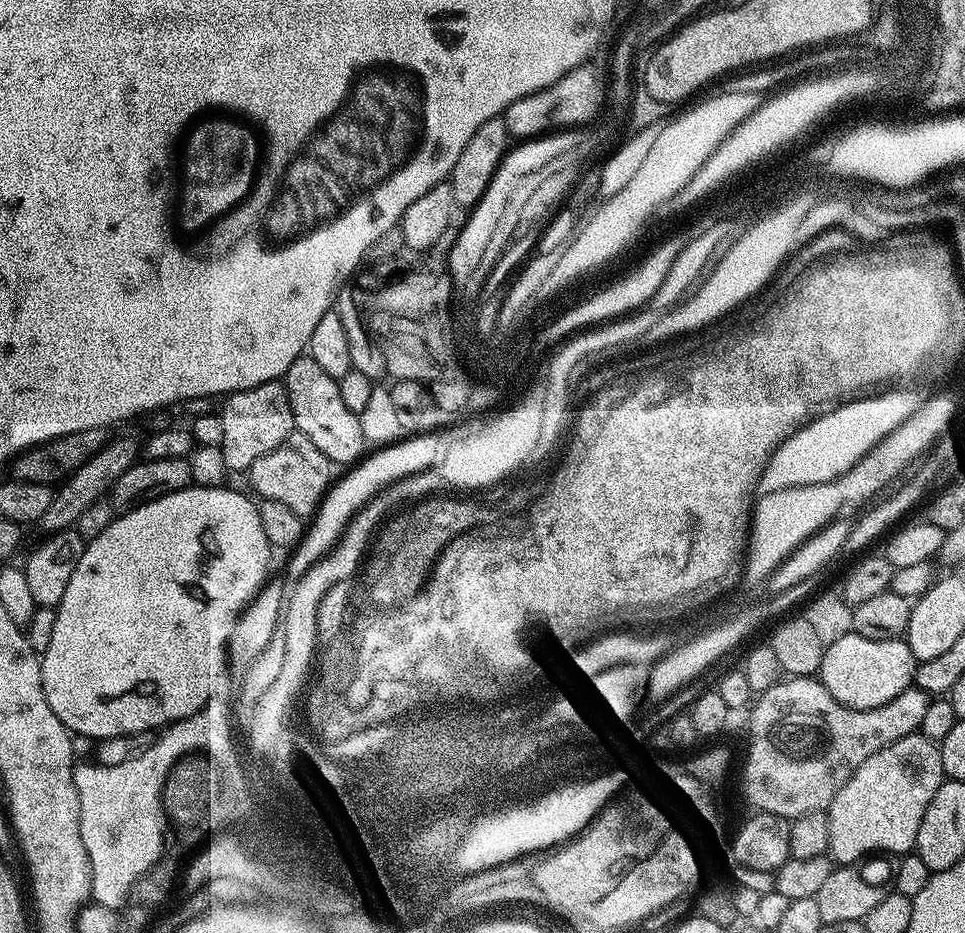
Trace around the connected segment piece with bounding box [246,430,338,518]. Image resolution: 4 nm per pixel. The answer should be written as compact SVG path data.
M294 430L284 439L282 446L270 450L270 454L262 454L262 458L258 458L258 462L248 469L246 476L252 479L252 488L257 492L257 497L282 502L282 506L294 510L294 514L311 518L332 487L337 472L337 465L326 458L326 454L322 454L322 450L318 450L318 446L314 446L306 434Z

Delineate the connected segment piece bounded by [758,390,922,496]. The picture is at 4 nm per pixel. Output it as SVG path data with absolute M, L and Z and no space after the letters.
M884 390L873 394L867 400L853 400L850 404L843 404L817 420L811 420L806 427L798 430L786 442L778 446L778 450L770 458L766 470L760 479L758 489L760 496L784 492L790 487L804 487L807 484L826 484L844 476L859 460L867 455L872 448L878 446L887 435L898 426L902 426L911 415L914 415L922 403L922 396L916 390Z

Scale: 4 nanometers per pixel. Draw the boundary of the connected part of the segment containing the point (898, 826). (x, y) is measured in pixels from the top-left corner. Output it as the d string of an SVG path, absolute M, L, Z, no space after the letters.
M913 734L878 750L862 766L854 770L852 777L838 790L832 799L832 805L826 809L828 821L831 823L830 856L837 865L852 866L863 858L867 852L896 852L908 854L915 849L918 838L918 826L922 826L922 814L926 814L926 806L930 806L934 794L945 782L942 770L942 754L937 741Z

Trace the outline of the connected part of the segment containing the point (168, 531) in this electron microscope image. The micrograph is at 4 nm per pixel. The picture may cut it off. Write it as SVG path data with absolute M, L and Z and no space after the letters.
M189 486L174 494L166 494L157 500L139 504L137 508L121 511L110 522L110 526L102 530L102 534L85 543L84 552L78 558L78 566L74 566L74 574L70 574L70 586L66 586L62 602L55 607L54 634L50 637L50 646L46 646L40 662L42 686L46 702L50 702L50 710L58 714L58 718L67 726L69 733L77 737L93 736L96 742L110 739L112 736L160 730L202 710L212 697L211 691L213 685L216 685L216 676L220 676L220 661L226 658L232 628L269 579L268 555L270 549L266 542L266 534L262 534L259 507L255 503L251 504L242 493L235 492L232 486L223 488Z

